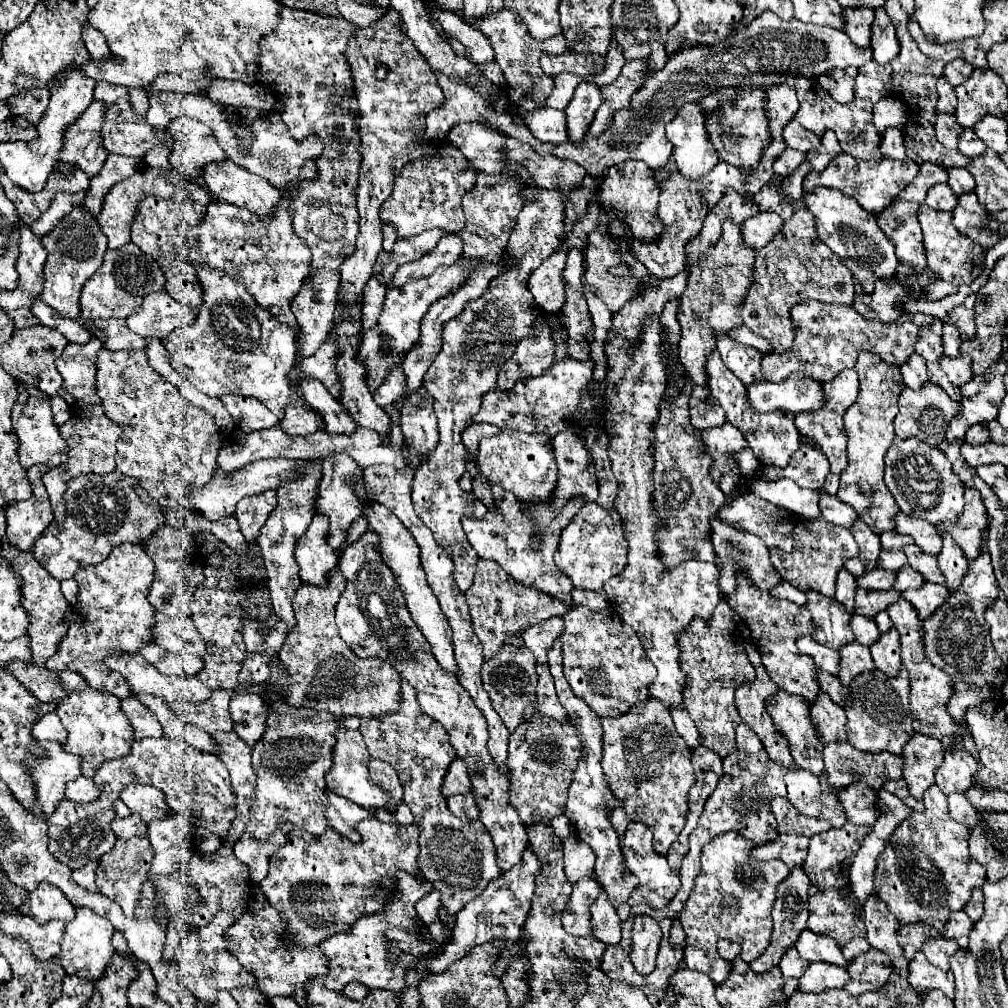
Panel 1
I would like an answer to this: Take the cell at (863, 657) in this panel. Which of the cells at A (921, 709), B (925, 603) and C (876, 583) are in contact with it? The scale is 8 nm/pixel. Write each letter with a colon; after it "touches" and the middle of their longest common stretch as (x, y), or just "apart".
A: apart
B: apart
C: apart

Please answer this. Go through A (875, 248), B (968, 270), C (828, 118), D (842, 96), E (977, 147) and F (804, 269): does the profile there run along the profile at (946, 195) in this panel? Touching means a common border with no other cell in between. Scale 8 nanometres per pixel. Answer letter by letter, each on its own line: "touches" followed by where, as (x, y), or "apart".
A: apart
B: touches (937, 209)
C: apart
D: apart
E: apart
F: apart

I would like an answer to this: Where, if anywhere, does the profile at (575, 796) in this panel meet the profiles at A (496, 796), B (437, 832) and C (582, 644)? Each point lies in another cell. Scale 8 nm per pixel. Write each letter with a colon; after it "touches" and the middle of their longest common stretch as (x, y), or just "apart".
A: apart
B: apart
C: touches (569, 683)

